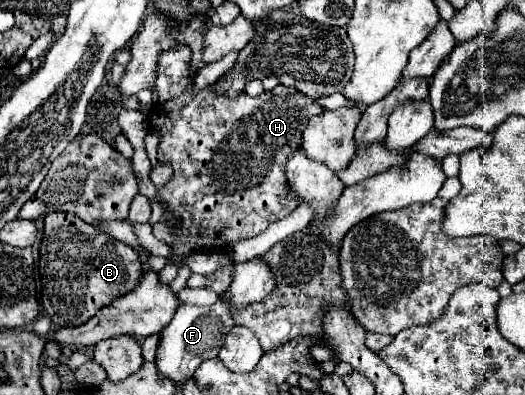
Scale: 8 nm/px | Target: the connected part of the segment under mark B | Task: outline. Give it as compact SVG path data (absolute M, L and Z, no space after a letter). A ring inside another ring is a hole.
M50 212L44 218L38 268L42 276L40 300L52 324L58 328L86 324L100 308L134 290L142 276L140 258L128 244L66 212Z

